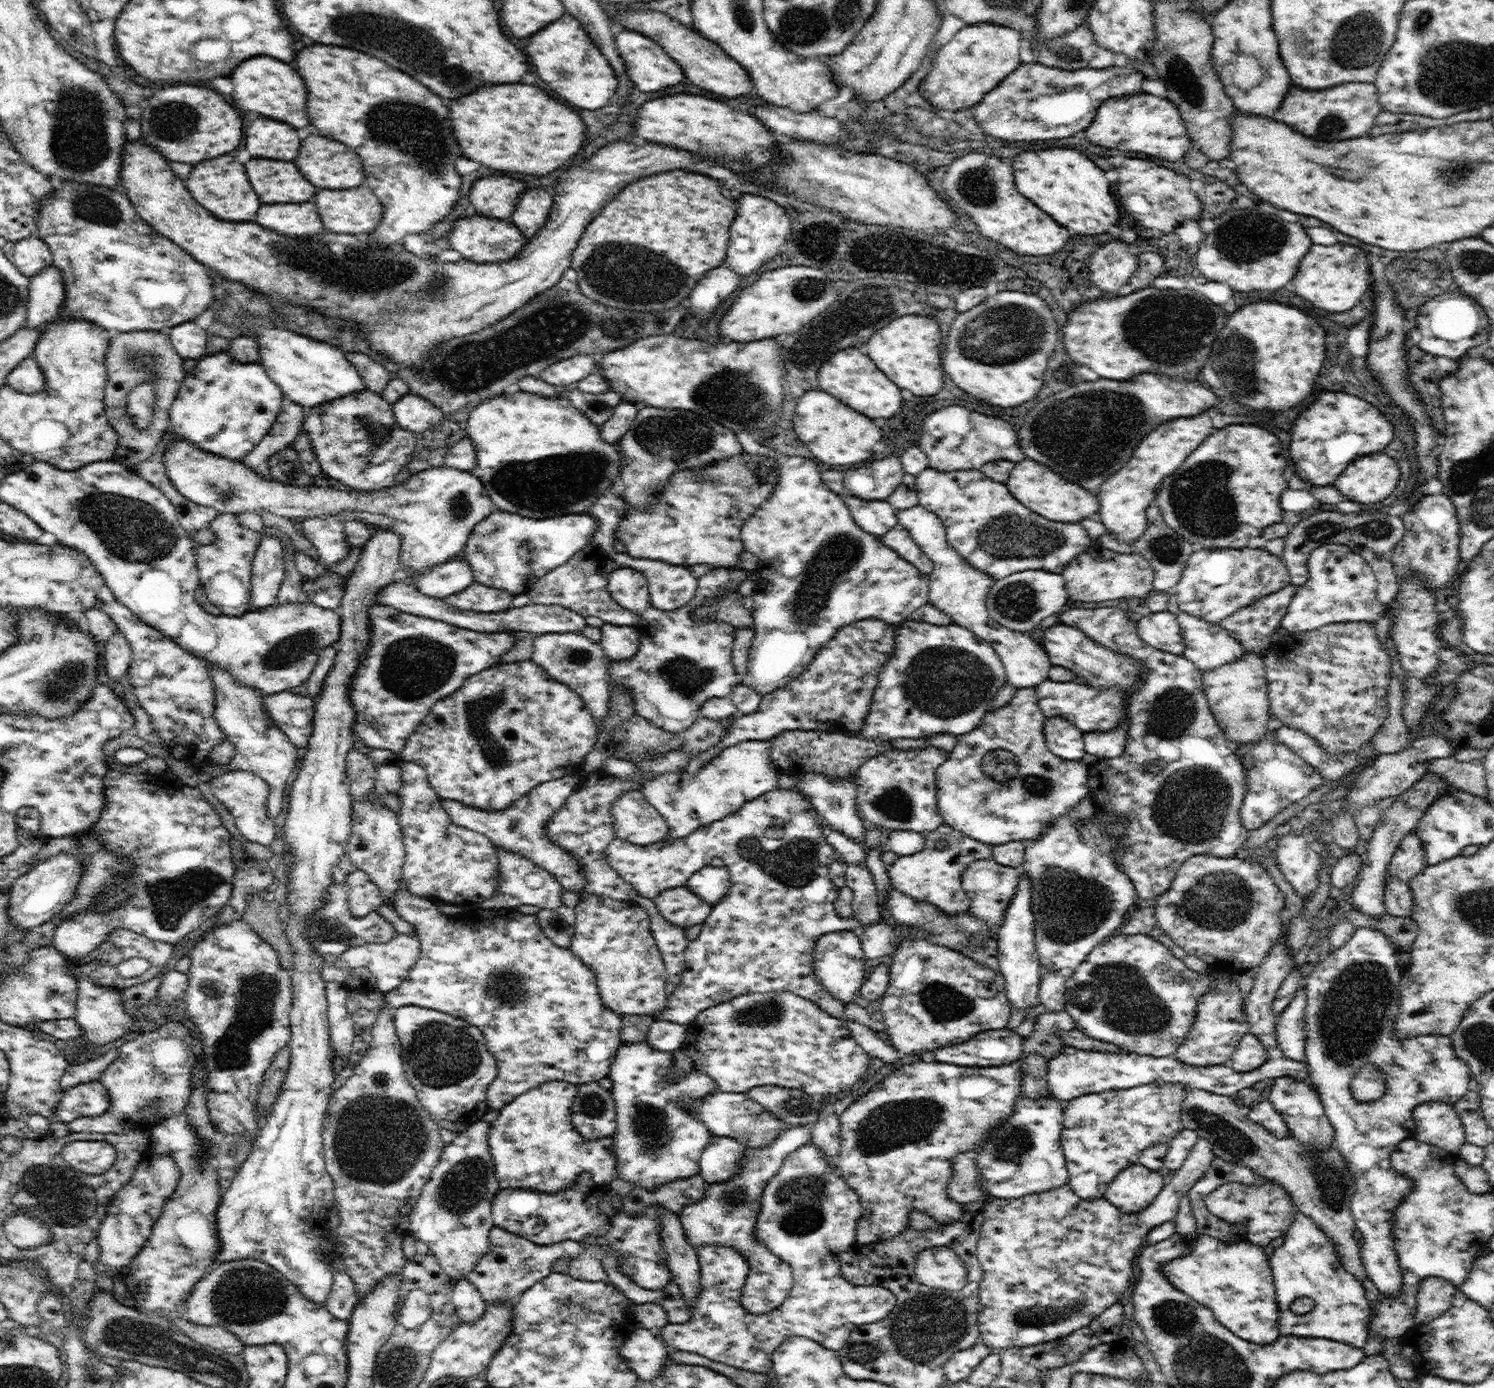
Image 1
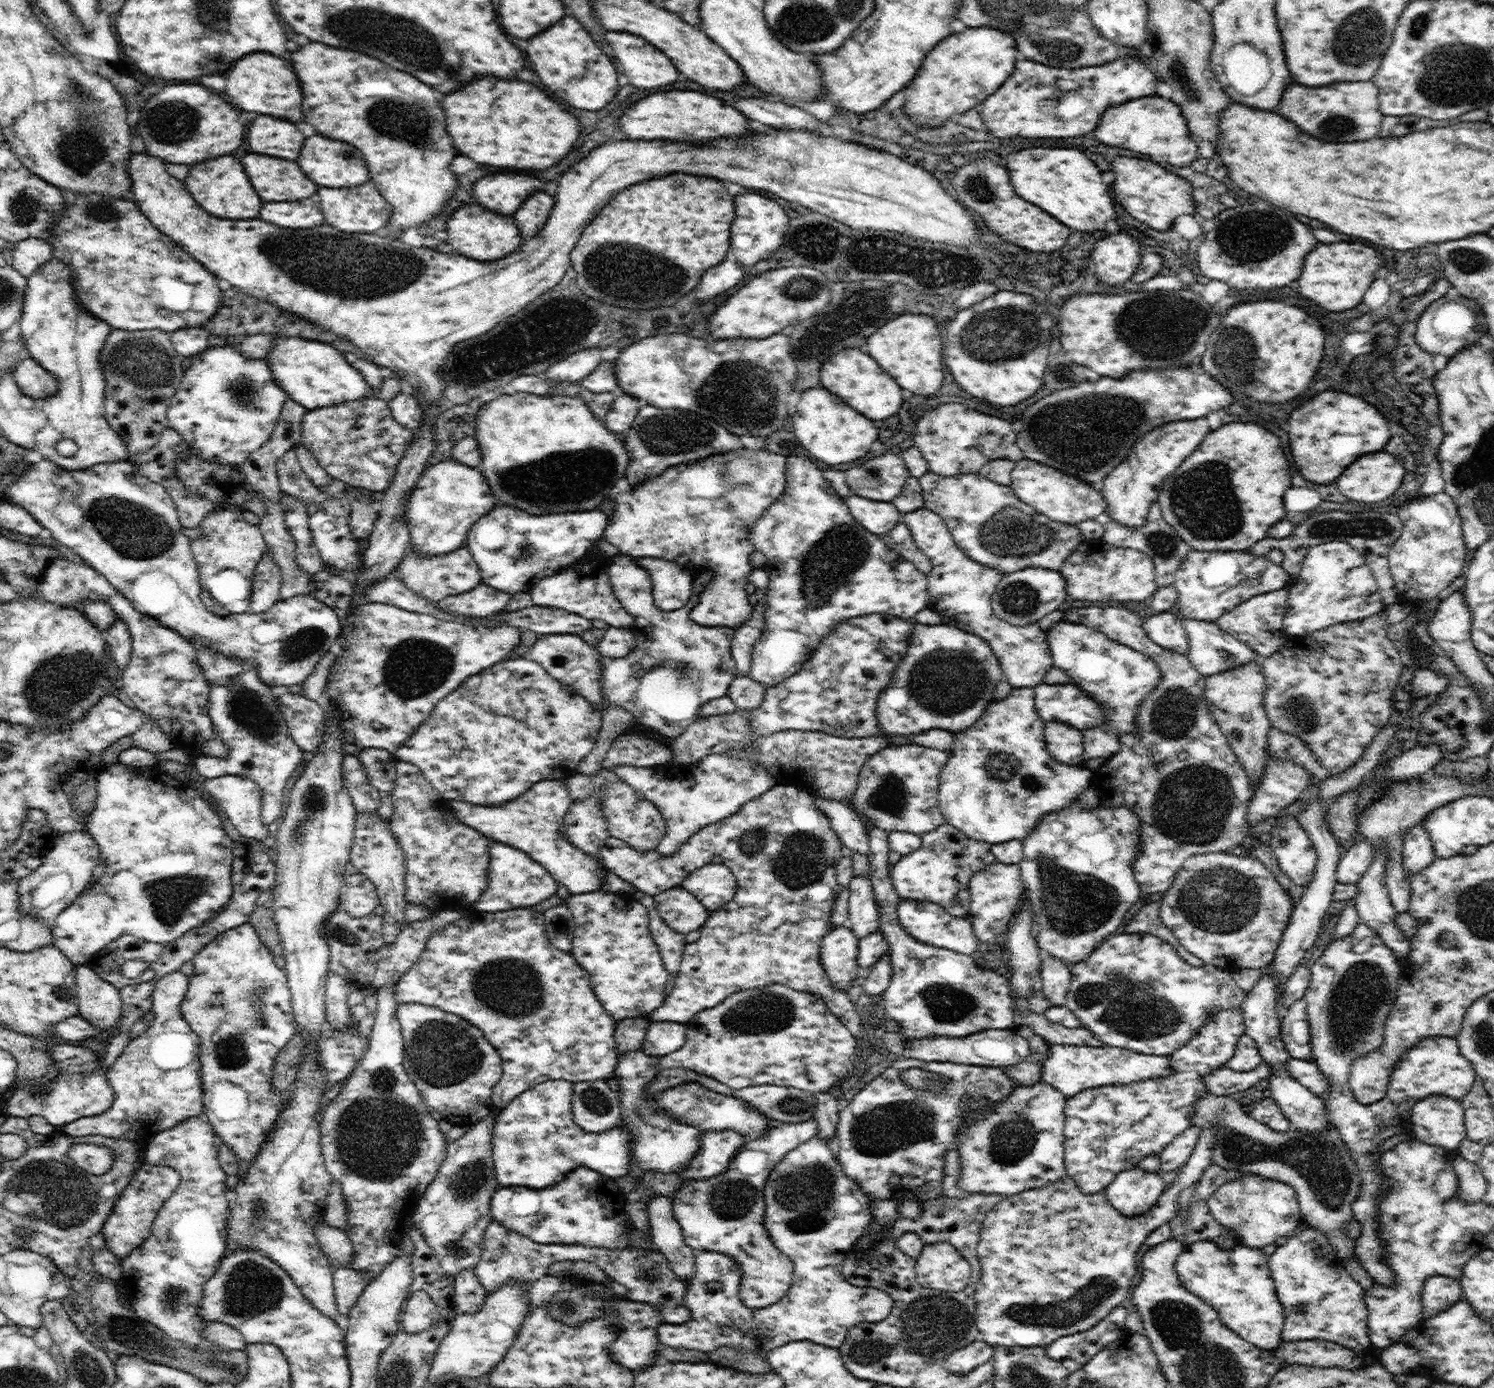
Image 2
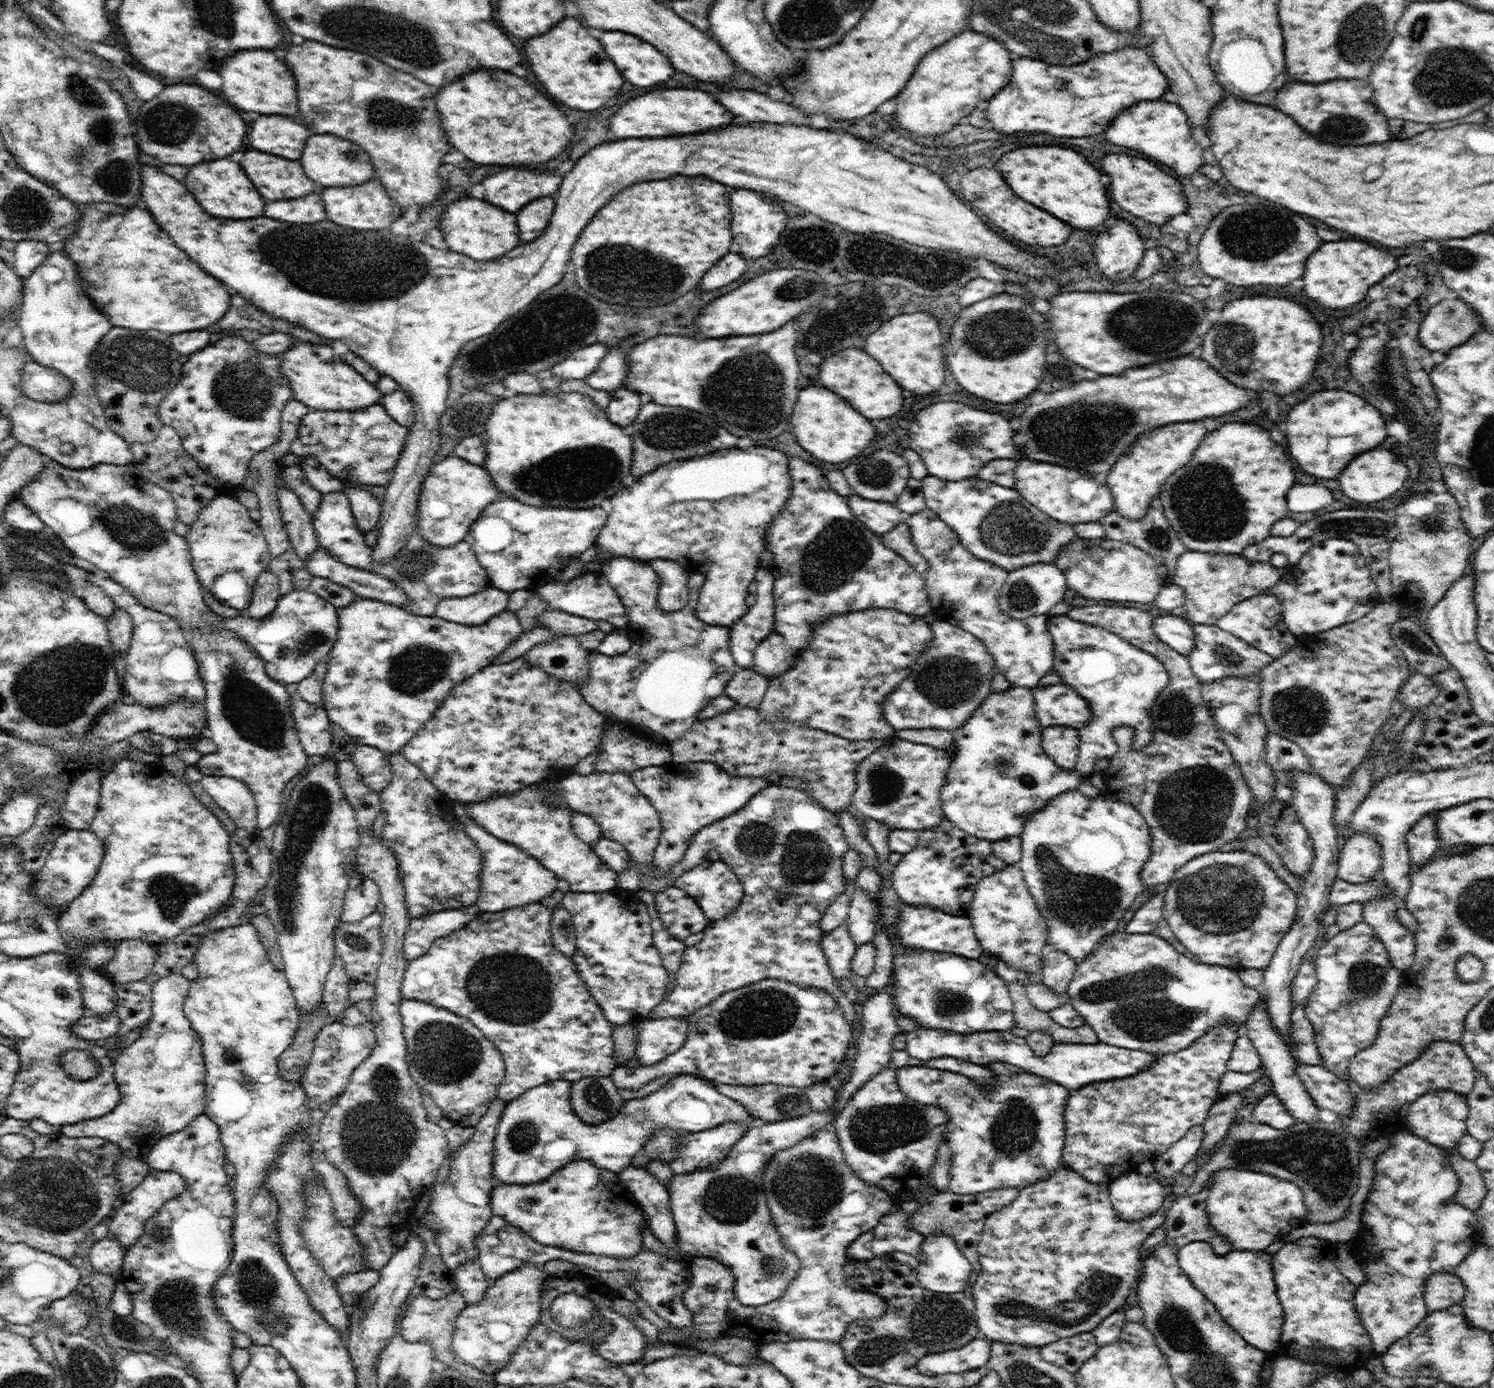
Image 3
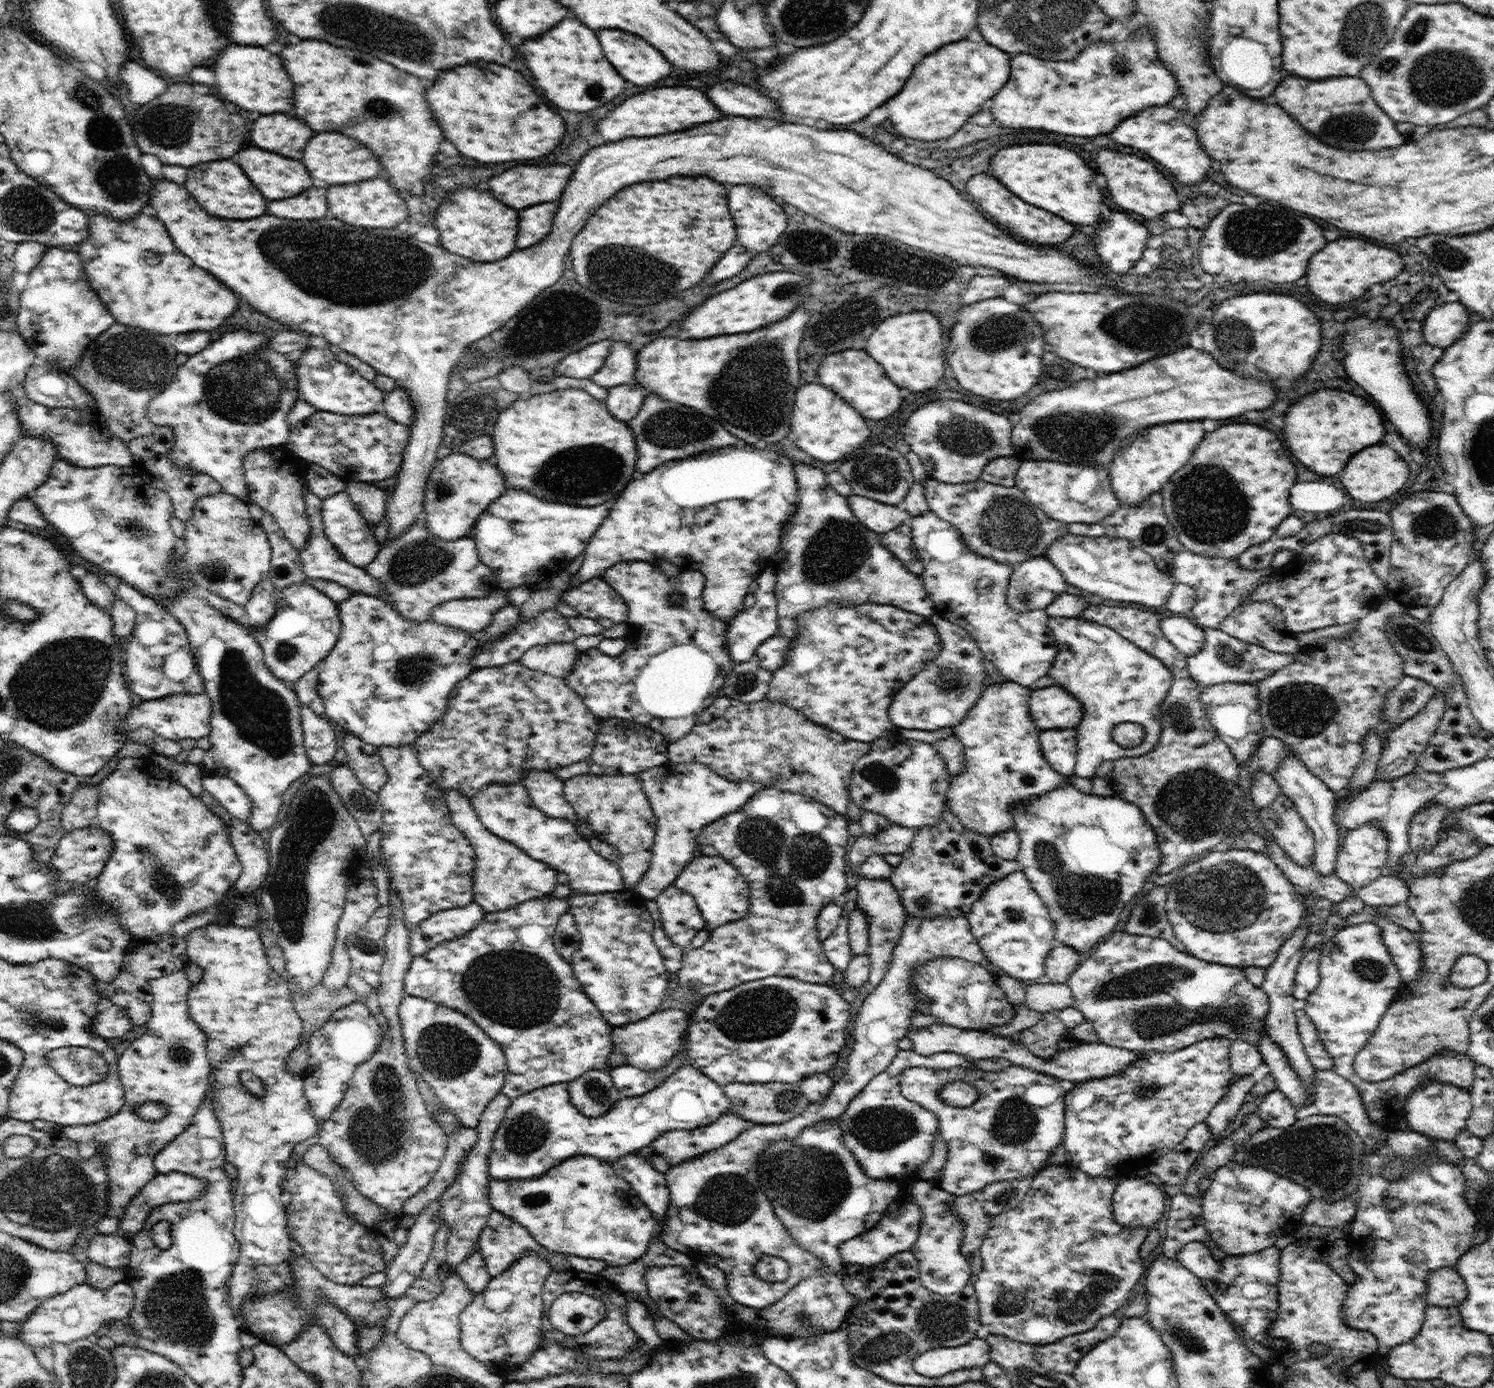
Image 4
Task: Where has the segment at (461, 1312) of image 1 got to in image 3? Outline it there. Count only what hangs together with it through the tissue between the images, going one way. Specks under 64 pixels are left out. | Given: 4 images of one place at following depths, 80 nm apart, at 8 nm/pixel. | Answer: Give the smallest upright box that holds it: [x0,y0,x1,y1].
[452,1259,492,1305]

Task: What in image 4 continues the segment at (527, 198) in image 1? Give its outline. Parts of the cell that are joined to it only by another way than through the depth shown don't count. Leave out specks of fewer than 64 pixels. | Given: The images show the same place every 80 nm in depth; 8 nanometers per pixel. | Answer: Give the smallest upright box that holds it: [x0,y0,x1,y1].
[516,202,558,250]

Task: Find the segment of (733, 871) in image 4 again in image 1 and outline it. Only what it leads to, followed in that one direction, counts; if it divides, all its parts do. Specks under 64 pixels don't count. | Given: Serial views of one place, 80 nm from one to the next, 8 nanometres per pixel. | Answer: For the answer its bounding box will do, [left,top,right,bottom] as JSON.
[685,864,731,905]

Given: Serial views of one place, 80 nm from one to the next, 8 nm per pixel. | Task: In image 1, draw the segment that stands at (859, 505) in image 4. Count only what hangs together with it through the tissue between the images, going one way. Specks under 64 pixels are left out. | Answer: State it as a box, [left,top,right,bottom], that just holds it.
[843,493,899,538]

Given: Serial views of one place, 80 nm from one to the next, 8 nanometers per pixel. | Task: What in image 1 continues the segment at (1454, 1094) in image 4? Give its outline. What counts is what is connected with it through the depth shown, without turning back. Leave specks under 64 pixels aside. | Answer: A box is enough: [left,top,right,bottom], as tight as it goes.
[1413,1101,1465,1153]

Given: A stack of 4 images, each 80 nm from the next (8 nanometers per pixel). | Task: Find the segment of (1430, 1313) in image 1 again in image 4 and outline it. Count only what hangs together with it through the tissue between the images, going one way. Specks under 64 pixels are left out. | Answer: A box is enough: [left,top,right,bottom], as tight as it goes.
[1426,1267,1467,1307]

